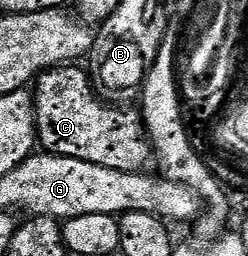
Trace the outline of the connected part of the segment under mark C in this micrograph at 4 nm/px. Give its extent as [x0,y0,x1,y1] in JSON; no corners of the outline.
[34,63,154,173]

